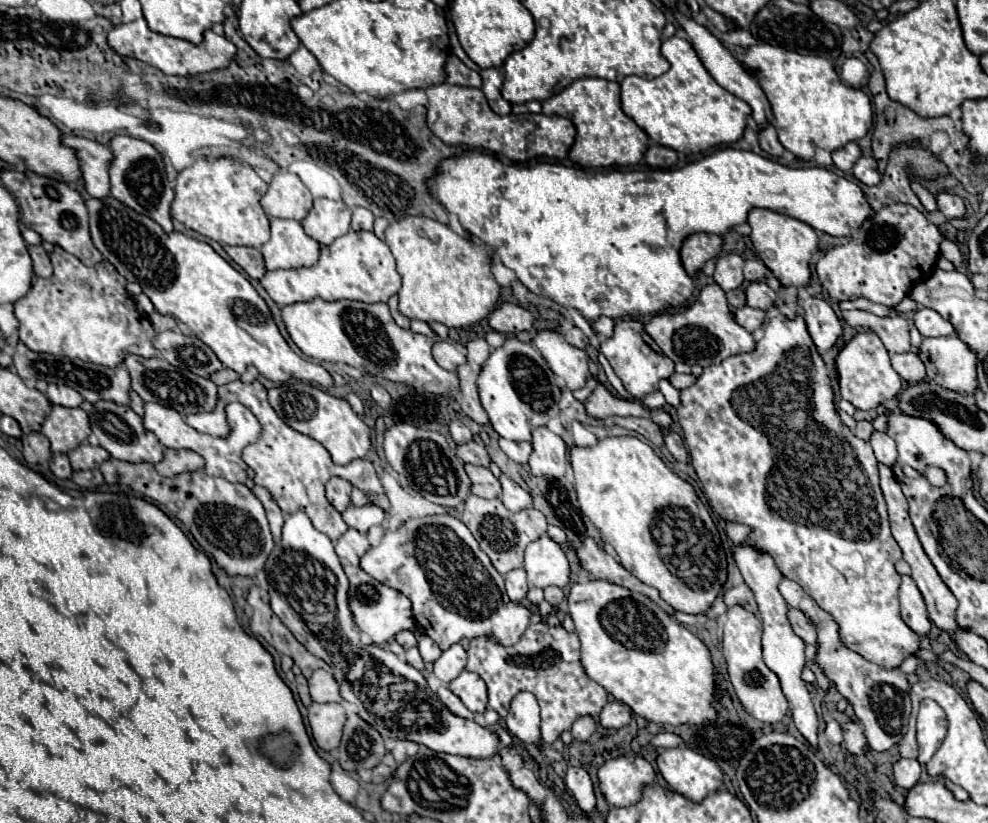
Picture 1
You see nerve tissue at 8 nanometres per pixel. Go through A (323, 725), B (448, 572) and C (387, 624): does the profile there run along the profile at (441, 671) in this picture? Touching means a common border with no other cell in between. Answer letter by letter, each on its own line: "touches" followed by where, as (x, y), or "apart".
A: apart
B: touches (451, 646)
C: apart

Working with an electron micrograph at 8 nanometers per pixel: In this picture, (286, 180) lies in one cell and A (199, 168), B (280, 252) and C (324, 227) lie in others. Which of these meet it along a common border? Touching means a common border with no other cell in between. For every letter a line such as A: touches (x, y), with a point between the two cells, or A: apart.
A: touches (262, 206)
B: touches (286, 218)
C: touches (310, 209)

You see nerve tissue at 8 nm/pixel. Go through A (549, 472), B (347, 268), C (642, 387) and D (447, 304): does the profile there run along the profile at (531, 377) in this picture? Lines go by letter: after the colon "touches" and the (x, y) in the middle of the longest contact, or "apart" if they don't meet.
A: touches (537, 428)
B: apart
C: apart
D: apart

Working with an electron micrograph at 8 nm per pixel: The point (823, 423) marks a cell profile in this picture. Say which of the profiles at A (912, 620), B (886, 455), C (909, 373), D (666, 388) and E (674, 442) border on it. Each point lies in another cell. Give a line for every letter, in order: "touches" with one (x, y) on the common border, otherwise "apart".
A: touches (900, 613)
B: touches (873, 452)
C: apart
D: touches (679, 399)
E: touches (686, 448)

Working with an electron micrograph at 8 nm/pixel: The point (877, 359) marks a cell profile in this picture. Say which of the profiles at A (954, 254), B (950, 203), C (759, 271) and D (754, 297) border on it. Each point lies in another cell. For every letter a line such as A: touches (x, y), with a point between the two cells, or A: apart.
A: apart
B: apart
C: apart
D: apart

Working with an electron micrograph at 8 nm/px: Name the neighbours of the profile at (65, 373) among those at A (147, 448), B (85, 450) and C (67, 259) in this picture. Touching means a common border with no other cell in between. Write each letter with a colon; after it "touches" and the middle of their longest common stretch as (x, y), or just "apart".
A: touches (111, 400)
B: apart
C: touches (67, 356)

